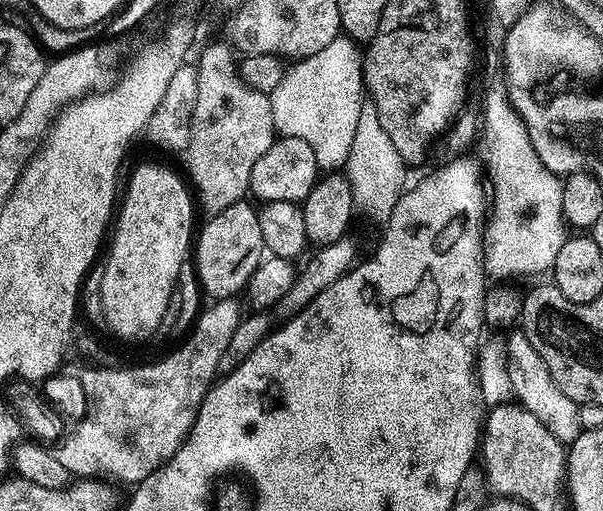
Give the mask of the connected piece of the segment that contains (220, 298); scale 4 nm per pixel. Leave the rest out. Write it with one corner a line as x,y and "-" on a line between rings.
248,199
227,206
227,210
212,213
205,225
200,225
195,236
196,275
204,295
217,302
225,302
249,283
251,274
266,255
263,230
259,230
258,209
249,205

